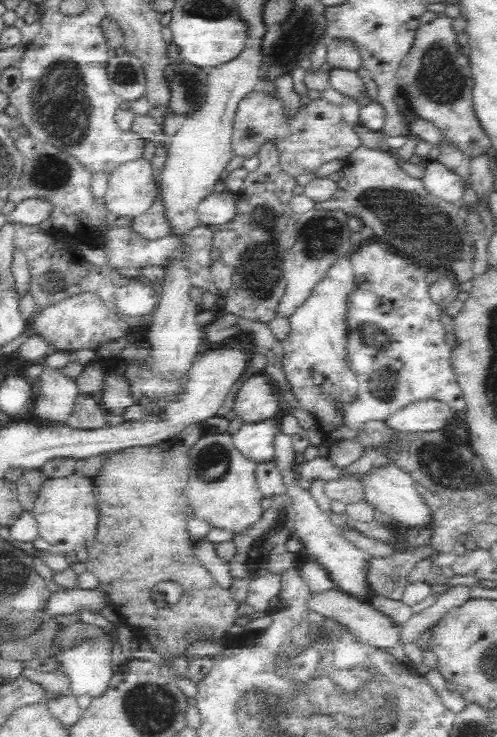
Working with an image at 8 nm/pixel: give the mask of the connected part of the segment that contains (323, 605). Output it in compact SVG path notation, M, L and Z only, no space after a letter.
M334 586L324 592L310 592L305 598L305 607L321 616L334 619L335 622L350 629L351 632L355 634L356 639L360 639L360 641L364 641L371 645L376 645L376 647L388 651L395 659L401 661L406 659L403 651L404 644L397 644L401 628L394 627L394 623L382 612L376 610L370 602L362 602Z

